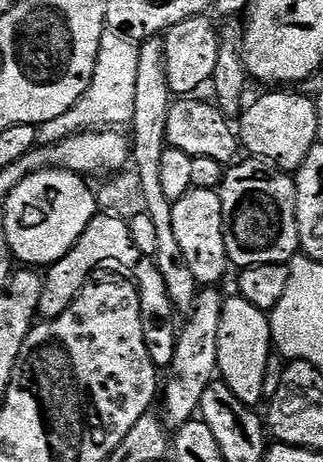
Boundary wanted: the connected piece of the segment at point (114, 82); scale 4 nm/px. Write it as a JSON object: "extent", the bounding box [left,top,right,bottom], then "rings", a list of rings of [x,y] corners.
{"extent":[36,29,143,146],"rings":[[[106,29],[97,53],[97,68],[84,96],[63,116],[36,127],[37,141],[41,146],[54,146],[55,143],[70,138],[72,134],[108,127],[111,124],[108,122],[132,123],[133,109],[136,106],[136,82],[143,78],[141,50],[137,46],[140,45],[126,34]]]}

